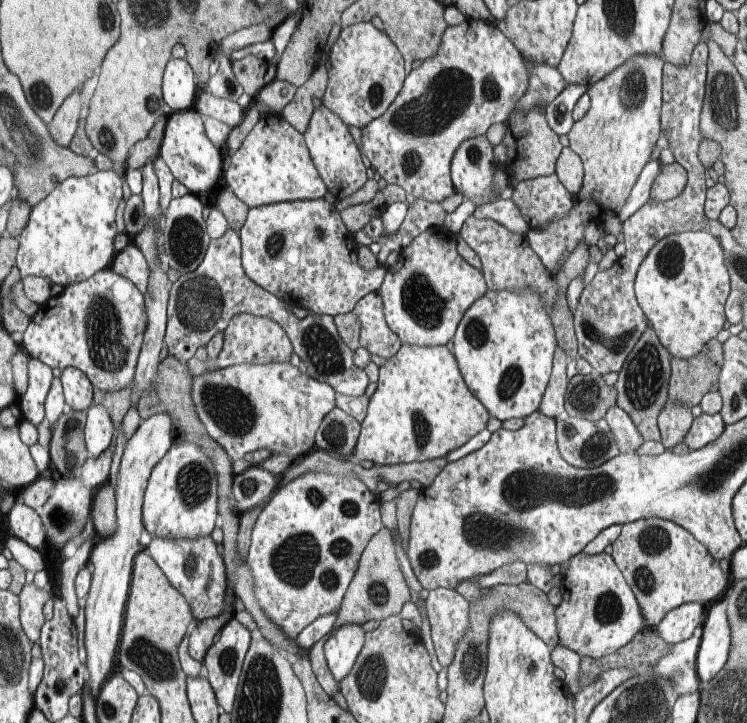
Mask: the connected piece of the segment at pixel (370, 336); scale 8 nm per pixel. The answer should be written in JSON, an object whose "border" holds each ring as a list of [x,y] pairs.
{"border":[[[367,294],[352,311],[362,324],[359,346],[363,346],[371,354],[387,359],[399,352],[400,337],[386,324],[383,298],[380,298],[380,294]]]}

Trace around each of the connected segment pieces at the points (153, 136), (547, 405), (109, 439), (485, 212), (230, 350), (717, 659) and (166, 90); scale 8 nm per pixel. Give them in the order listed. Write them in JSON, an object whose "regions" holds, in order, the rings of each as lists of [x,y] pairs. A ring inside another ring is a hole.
{"regions":[[[[168,116],[160,117],[148,136],[132,147],[128,155],[126,168],[141,170],[144,165],[159,156],[159,148],[164,138],[164,130],[166,130],[168,119]]],[[[558,348],[556,356],[554,356],[554,370],[550,376],[550,384],[540,401],[539,411],[555,420],[559,420],[565,415],[565,394],[568,388],[566,364],[568,364],[568,354],[562,348]]],[[[94,404],[86,411],[84,442],[88,458],[96,458],[111,446],[114,438],[114,422],[104,406]]],[[[500,199],[498,202],[478,206],[473,215],[478,220],[495,220],[514,234],[526,235],[529,230],[528,222],[512,199]]],[[[250,313],[237,314],[230,320],[223,332],[224,344],[218,358],[216,358],[218,369],[242,363],[256,366],[275,362],[290,363],[290,358],[295,352],[287,331],[274,318],[268,318],[268,316],[258,316]]],[[[724,600],[716,602],[708,611],[707,621],[696,659],[696,672],[700,684],[707,685],[726,664],[730,648],[730,622]]],[[[172,57],[168,61],[168,66],[164,69],[163,93],[164,102],[176,112],[194,108],[196,84],[192,67],[186,59]]]]}

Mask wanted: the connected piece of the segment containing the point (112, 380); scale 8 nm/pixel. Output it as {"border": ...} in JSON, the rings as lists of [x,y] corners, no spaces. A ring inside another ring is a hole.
{"border":[[[104,269],[86,280],[68,285],[55,297],[50,297],[31,317],[28,328],[23,332],[21,345],[30,358],[38,359],[50,366],[64,370],[78,368],[91,379],[92,386],[100,392],[116,392],[134,384],[135,369],[138,368],[140,350],[143,348],[147,330],[147,308],[144,308],[142,291],[131,279]]]}

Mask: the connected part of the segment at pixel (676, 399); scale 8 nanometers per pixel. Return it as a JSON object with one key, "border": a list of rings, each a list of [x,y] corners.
{"border":[[[716,338],[708,342],[703,350],[690,360],[672,357],[672,378],[671,378],[671,402],[682,404],[692,408],[707,396],[711,391],[716,391],[719,385],[720,370],[723,369],[724,352],[723,344]]]}

